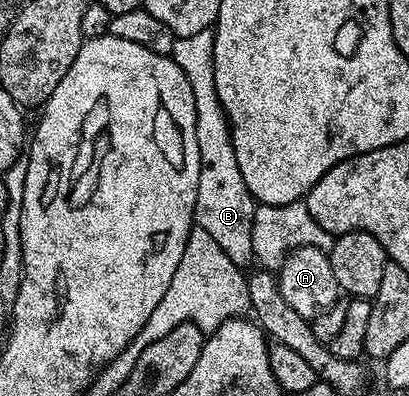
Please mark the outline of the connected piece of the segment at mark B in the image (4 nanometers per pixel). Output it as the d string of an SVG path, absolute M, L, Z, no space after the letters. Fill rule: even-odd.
M207 28L203 31L199 31L195 35L187 35L186 37L179 37L174 40L173 51L172 51L173 62L181 68L183 75L187 75L187 83L191 83L191 95L195 95L195 115L197 116L197 122L195 123L195 139L198 139L199 144L199 157L200 157L200 179L199 187L196 189L196 207L194 209L194 222L198 228L201 228L209 235L211 239L214 239L215 243L219 247L223 248L223 251L226 252L227 257L231 259L233 263L240 266L246 266L247 261L251 261L253 256L253 248L251 247L251 228L254 227L254 211L256 209L257 203L254 201L253 196L250 195L250 191L247 189L247 185L242 180L242 172L239 170L238 159L235 156L234 143L229 134L229 120L225 117L225 112L223 107L219 103L217 98L217 92L215 91L215 67L213 66L213 29Z

